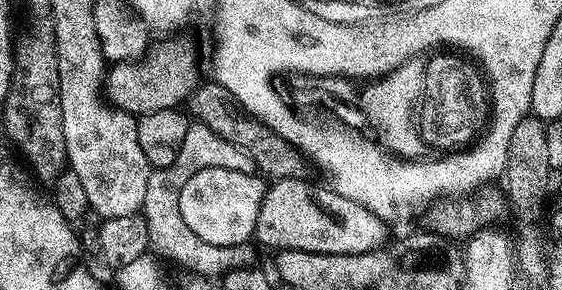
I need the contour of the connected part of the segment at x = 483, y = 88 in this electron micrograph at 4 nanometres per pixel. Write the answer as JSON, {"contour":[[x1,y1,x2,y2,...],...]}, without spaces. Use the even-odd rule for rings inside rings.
{"contour":[[443,52,447,54,437,54,431,59,426,59,424,63,423,85,421,87,420,112,425,117,426,122,421,126,421,136,425,143,449,152,459,150,470,145,486,127,491,114,489,92,486,81,478,67,466,57,459,57,455,52]]}

